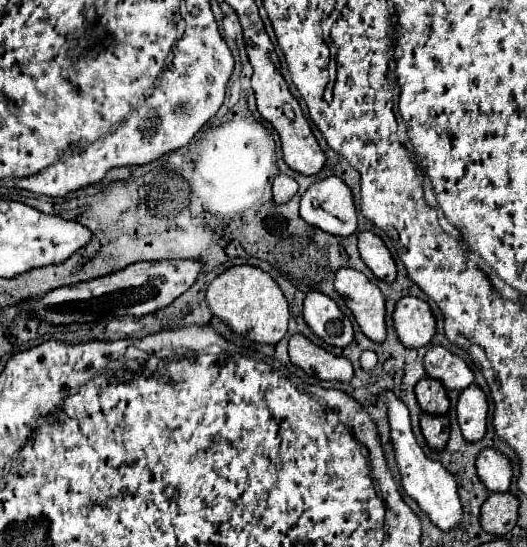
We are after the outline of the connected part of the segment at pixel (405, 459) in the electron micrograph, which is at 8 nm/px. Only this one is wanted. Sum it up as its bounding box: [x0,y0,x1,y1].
[379,391,461,531]

